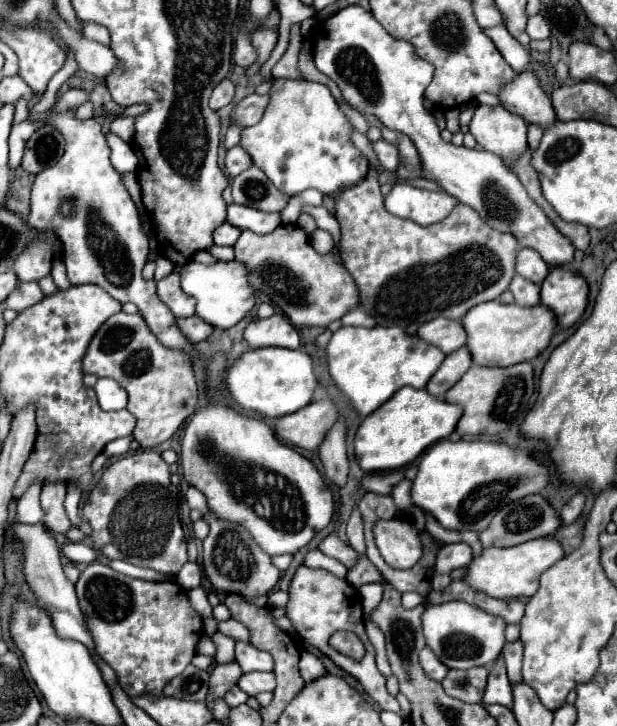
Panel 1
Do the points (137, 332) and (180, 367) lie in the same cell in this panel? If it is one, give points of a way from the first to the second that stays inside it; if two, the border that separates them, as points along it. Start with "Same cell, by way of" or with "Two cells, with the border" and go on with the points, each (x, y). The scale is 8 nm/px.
Same cell, by way of (158, 355)

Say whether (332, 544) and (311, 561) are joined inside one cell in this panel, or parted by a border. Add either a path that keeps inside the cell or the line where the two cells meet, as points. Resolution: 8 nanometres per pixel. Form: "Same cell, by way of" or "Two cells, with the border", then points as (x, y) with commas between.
Two cells, with the border (318, 549), (324, 554), (339, 560), (349, 569)

